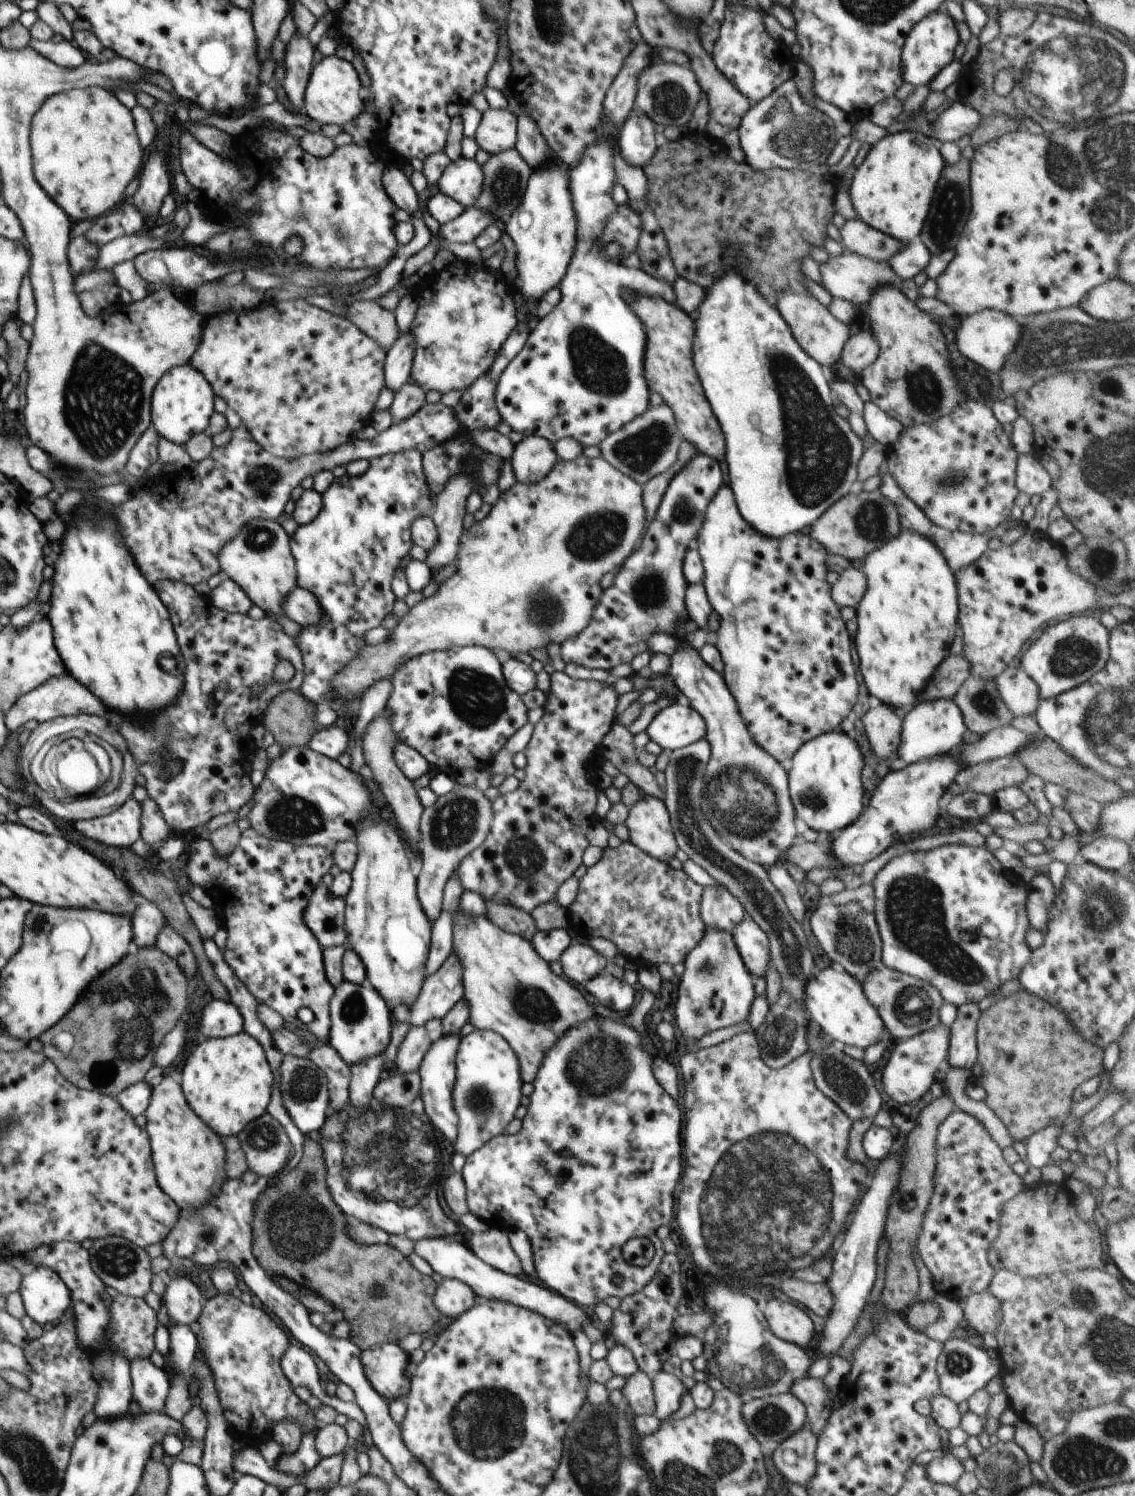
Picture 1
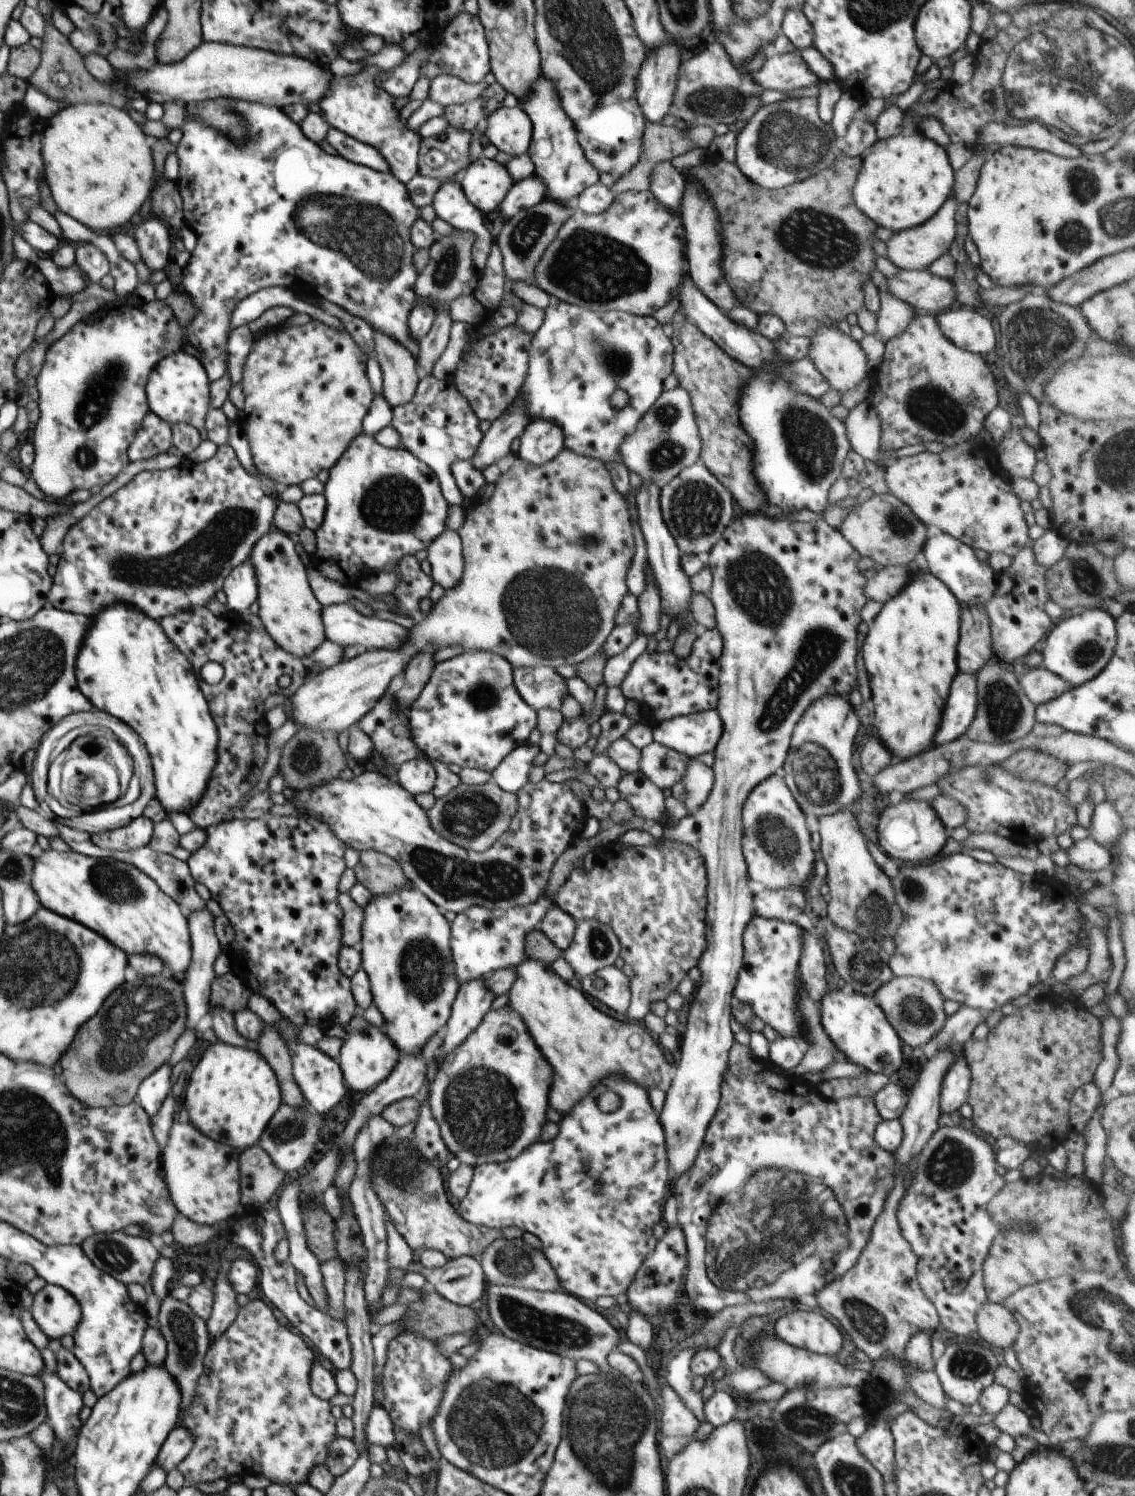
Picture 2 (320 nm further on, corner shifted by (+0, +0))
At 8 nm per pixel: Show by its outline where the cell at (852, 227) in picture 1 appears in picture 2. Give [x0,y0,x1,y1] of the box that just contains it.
[886,192,957,271]

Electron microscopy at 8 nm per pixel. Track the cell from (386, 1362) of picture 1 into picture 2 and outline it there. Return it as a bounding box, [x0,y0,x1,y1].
[381,1331,454,1436]

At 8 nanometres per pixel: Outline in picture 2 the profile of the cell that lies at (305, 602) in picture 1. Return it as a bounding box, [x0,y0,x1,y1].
[321,603,411,652]

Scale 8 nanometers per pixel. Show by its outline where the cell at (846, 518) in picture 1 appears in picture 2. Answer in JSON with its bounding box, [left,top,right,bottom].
[838,492,928,567]

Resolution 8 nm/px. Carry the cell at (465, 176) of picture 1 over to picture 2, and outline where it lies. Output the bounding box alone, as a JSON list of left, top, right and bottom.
[460,156,514,214]

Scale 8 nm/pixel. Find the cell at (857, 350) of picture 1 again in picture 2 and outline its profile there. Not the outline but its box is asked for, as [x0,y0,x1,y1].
[871,268,918,343]

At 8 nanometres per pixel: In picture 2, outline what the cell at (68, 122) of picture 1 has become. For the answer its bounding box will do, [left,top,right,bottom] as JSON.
[41,103,155,230]

